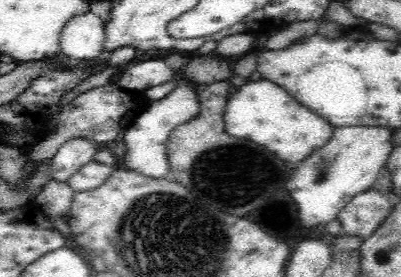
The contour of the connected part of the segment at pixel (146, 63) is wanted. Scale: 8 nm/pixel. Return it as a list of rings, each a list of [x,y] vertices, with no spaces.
[[[137,60],[122,74],[118,86],[141,94],[146,88],[165,84],[178,73],[165,60]]]

